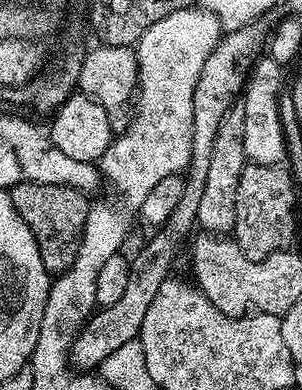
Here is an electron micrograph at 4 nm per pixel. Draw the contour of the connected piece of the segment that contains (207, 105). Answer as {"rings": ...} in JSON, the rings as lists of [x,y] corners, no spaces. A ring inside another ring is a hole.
{"rings":[[[263,20],[253,21],[238,31],[223,34],[221,41],[206,59],[199,75],[198,86],[194,89],[194,123],[192,124],[191,163],[184,175],[183,195],[174,211],[167,217],[164,225],[153,233],[152,239],[146,242],[140,251],[131,258],[129,279],[125,294],[112,307],[97,310],[89,317],[71,347],[69,364],[79,372],[93,372],[114,351],[123,344],[139,338],[142,322],[146,317],[151,300],[158,295],[162,283],[173,274],[172,269],[178,251],[186,237],[197,226],[199,201],[202,200],[206,187],[207,172],[214,151],[214,139],[217,138],[222,119],[241,96],[247,76],[257,56],[258,45],[268,37],[268,27]],[[256,53],[256,54],[255,54]]]}

